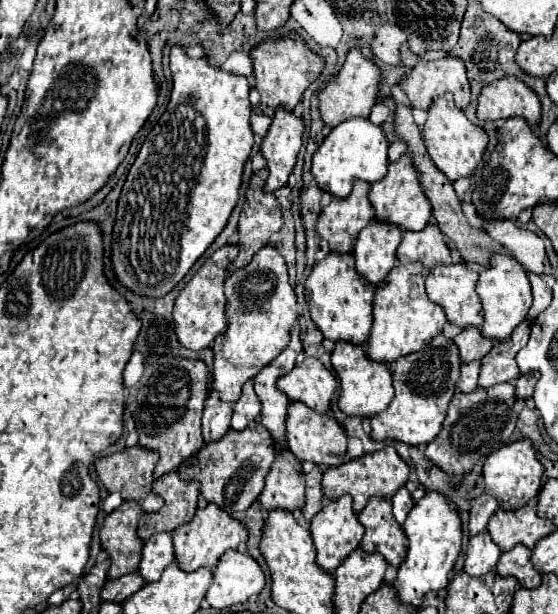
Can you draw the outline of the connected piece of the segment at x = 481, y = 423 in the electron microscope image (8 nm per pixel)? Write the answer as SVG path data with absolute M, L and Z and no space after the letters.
M508 382L490 388L476 388L474 392L468 394L456 392L448 406L444 428L428 444L424 452L426 458L430 458L434 464L438 464L442 470L450 474L460 476L464 472L470 472L474 464L480 462L480 458L488 456L490 452L510 442L510 436L518 422L518 414L514 412L514 402L516 402L516 390Z

